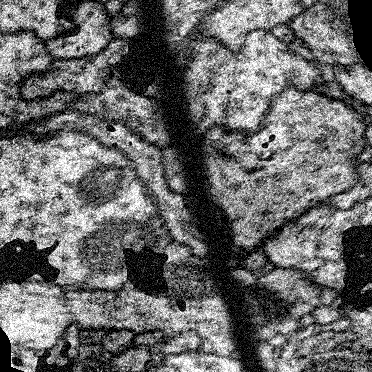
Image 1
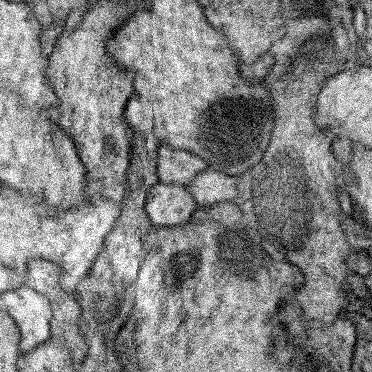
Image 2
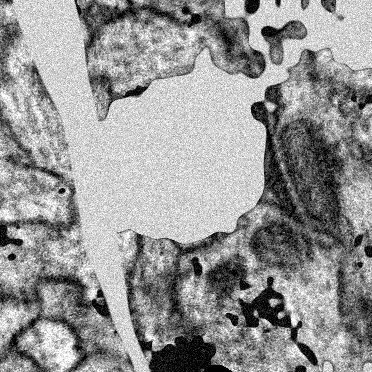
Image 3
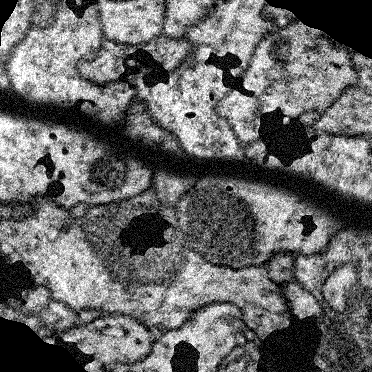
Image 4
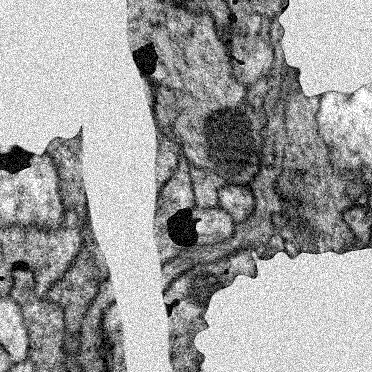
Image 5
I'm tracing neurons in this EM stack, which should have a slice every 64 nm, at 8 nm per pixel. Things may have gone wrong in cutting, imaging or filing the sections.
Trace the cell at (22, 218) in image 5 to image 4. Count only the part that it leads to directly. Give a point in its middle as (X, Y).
(294, 71)

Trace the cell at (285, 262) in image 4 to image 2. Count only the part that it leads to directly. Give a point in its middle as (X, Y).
(256, 71)

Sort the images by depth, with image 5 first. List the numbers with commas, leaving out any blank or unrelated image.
5, 1, 2, 3, 4

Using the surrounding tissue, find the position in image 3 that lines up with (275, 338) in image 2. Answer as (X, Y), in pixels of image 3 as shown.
(350, 346)

